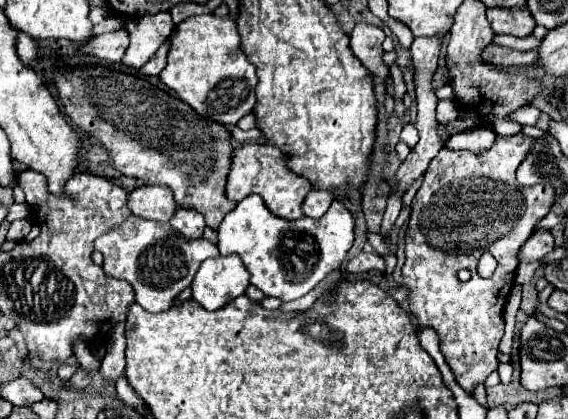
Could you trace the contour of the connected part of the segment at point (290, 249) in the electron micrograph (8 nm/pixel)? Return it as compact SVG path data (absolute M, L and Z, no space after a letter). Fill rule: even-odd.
M250 194L240 200L218 226L218 250L222 256L240 254L246 270L252 274L250 284L260 288L266 296L290 302L310 292L326 274L340 268L354 242L354 218L346 206L334 200L328 214L334 214L334 226L330 226L330 220L324 216L318 220L300 218L286 222L270 214L258 194Z

